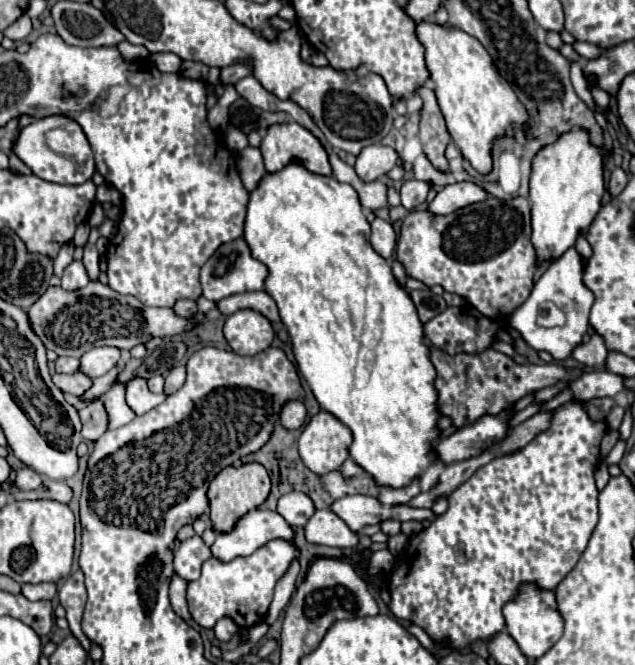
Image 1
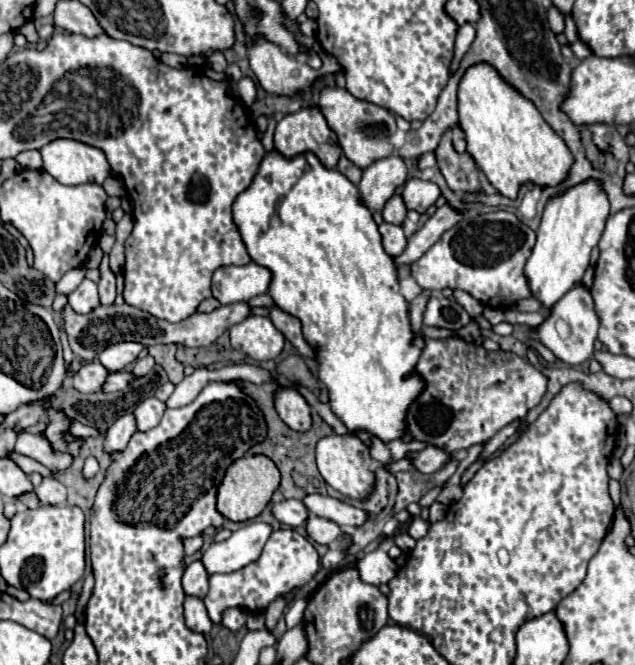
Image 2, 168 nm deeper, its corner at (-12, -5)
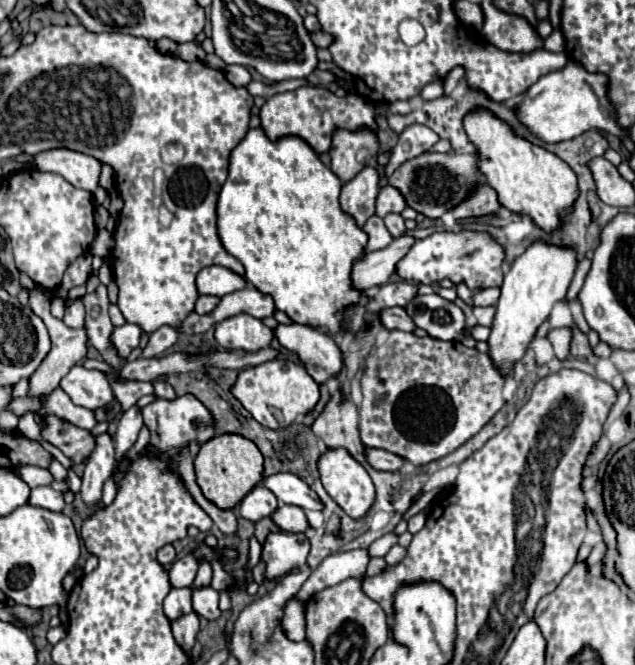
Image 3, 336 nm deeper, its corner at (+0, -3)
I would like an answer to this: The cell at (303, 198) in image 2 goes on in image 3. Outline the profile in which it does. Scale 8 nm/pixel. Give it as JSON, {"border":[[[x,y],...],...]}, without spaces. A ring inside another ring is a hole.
{"border":[[[250,128],[246,132],[246,136],[232,148],[230,152],[230,158],[228,158],[228,176],[226,176],[226,182],[222,184],[220,188],[220,196],[218,196],[218,234],[220,234],[220,240],[224,244],[224,248],[242,262],[246,274],[244,278],[254,284],[260,292],[268,292],[274,300],[276,300],[276,308],[286,312],[294,322],[298,324],[306,324],[306,326],[320,326],[320,328],[328,328],[330,336],[334,336],[336,332],[342,332],[342,310],[348,306],[348,304],[354,304],[354,302],[360,302],[360,292],[356,292],[352,288],[352,280],[350,280],[350,270],[352,270],[352,262],[358,260],[362,254],[364,254],[364,248],[366,248],[366,242],[368,242],[368,234],[358,228],[356,224],[352,224],[352,218],[350,216],[344,216],[344,212],[340,212],[340,188],[342,188],[342,182],[340,178],[320,162],[318,154],[298,136],[282,136],[278,140],[270,140],[262,128]]]}

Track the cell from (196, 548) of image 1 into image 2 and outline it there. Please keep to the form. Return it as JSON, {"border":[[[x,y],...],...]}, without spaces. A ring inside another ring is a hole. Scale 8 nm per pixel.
{"border":[[[194,560],[192,564],[186,566],[184,578],[182,578],[182,588],[186,594],[196,594],[198,598],[204,598],[208,592],[208,572],[202,564],[202,560]]]}

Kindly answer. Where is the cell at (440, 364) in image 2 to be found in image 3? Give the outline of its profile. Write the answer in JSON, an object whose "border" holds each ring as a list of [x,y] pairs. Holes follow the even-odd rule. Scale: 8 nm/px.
{"border":[[[390,330],[386,342],[372,348],[360,370],[360,380],[364,394],[358,422],[360,440],[368,448],[382,448],[402,456],[414,466],[430,464],[454,452],[468,438],[480,432],[482,426],[488,424],[490,418],[504,406],[504,378],[500,372],[496,372],[496,368],[492,368],[488,354],[456,342],[432,340],[428,336],[418,338],[402,330]]]}

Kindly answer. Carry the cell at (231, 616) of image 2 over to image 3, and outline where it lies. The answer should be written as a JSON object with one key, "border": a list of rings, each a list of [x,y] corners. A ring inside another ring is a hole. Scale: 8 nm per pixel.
{"border":[[[212,586],[192,588],[192,606],[194,612],[204,616],[206,620],[216,620],[222,616],[222,612],[218,610],[218,592]]]}

